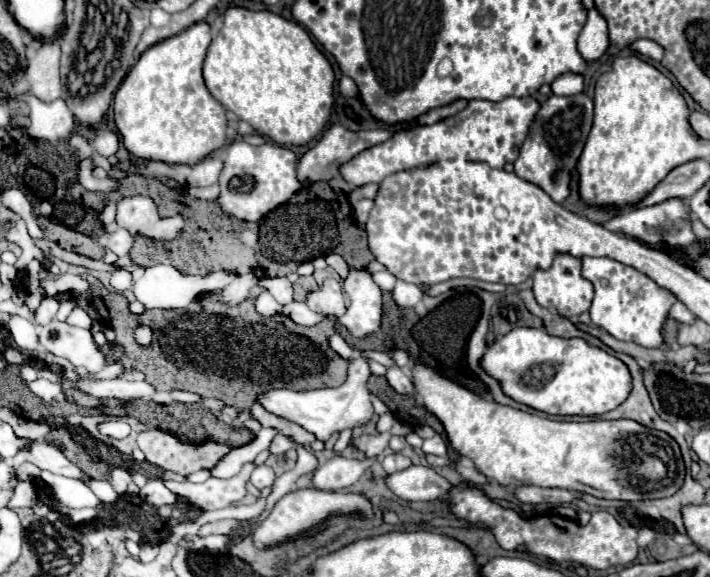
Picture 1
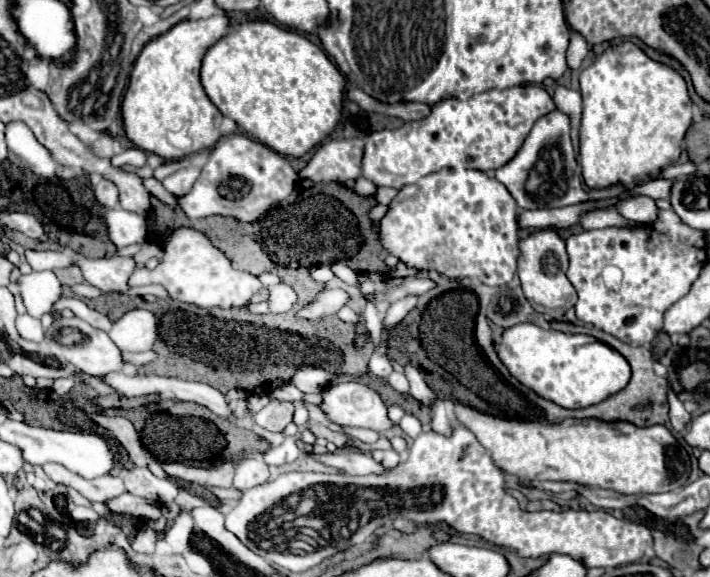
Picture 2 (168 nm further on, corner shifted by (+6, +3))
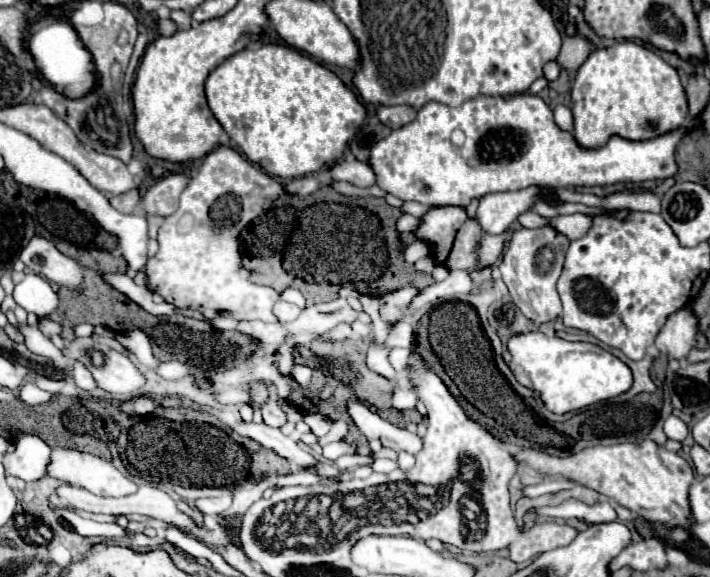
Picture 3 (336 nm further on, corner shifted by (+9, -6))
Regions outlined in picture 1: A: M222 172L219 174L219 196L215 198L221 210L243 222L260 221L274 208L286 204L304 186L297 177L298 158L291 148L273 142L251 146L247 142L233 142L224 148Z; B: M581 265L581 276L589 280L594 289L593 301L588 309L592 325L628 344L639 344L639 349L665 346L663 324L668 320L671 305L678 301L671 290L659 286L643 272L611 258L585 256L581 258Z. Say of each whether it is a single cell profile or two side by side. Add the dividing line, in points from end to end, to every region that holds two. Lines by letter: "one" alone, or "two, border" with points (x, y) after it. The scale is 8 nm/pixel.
A: one
B: one

